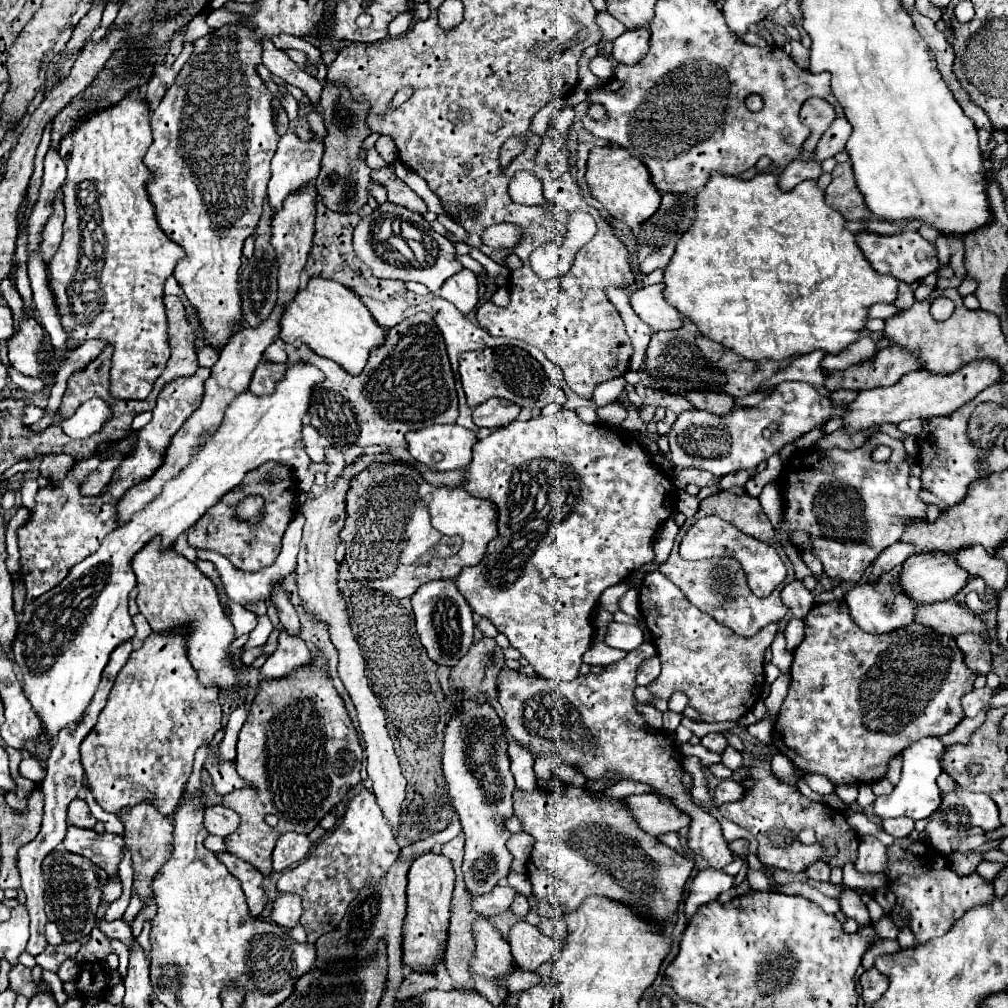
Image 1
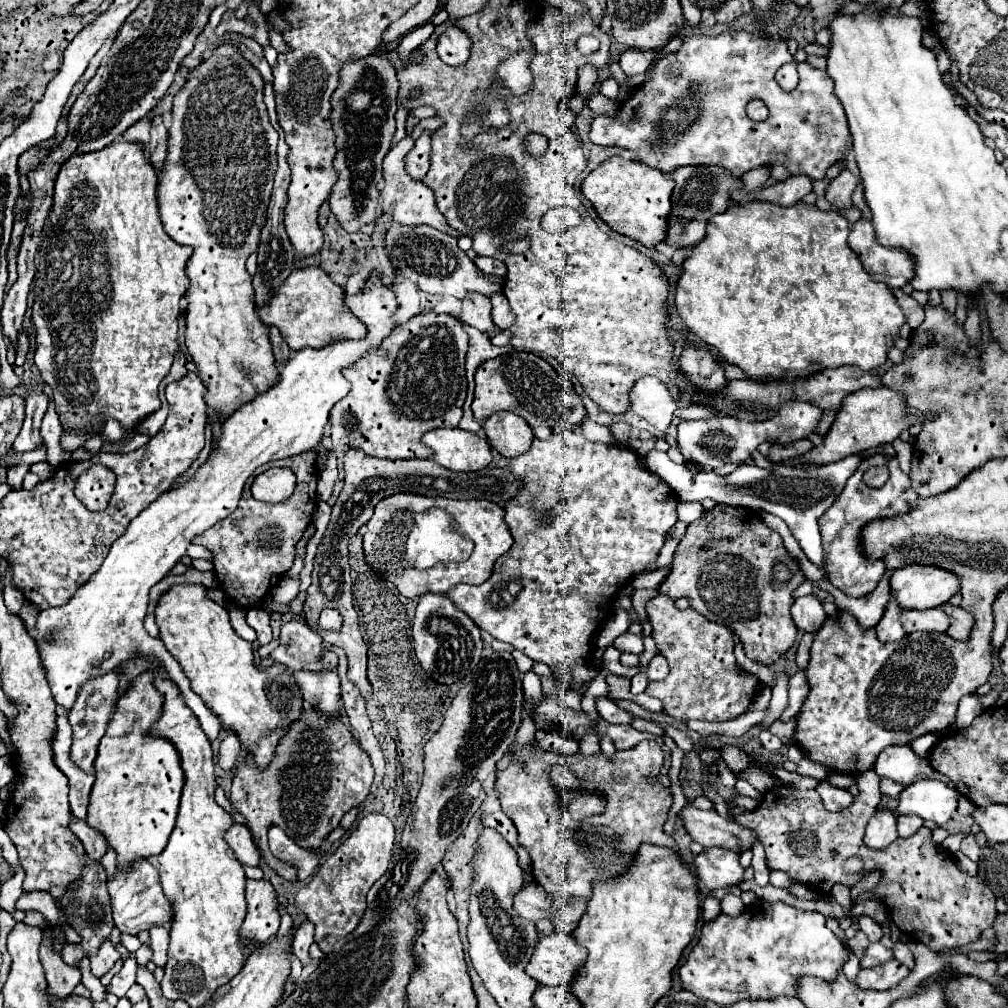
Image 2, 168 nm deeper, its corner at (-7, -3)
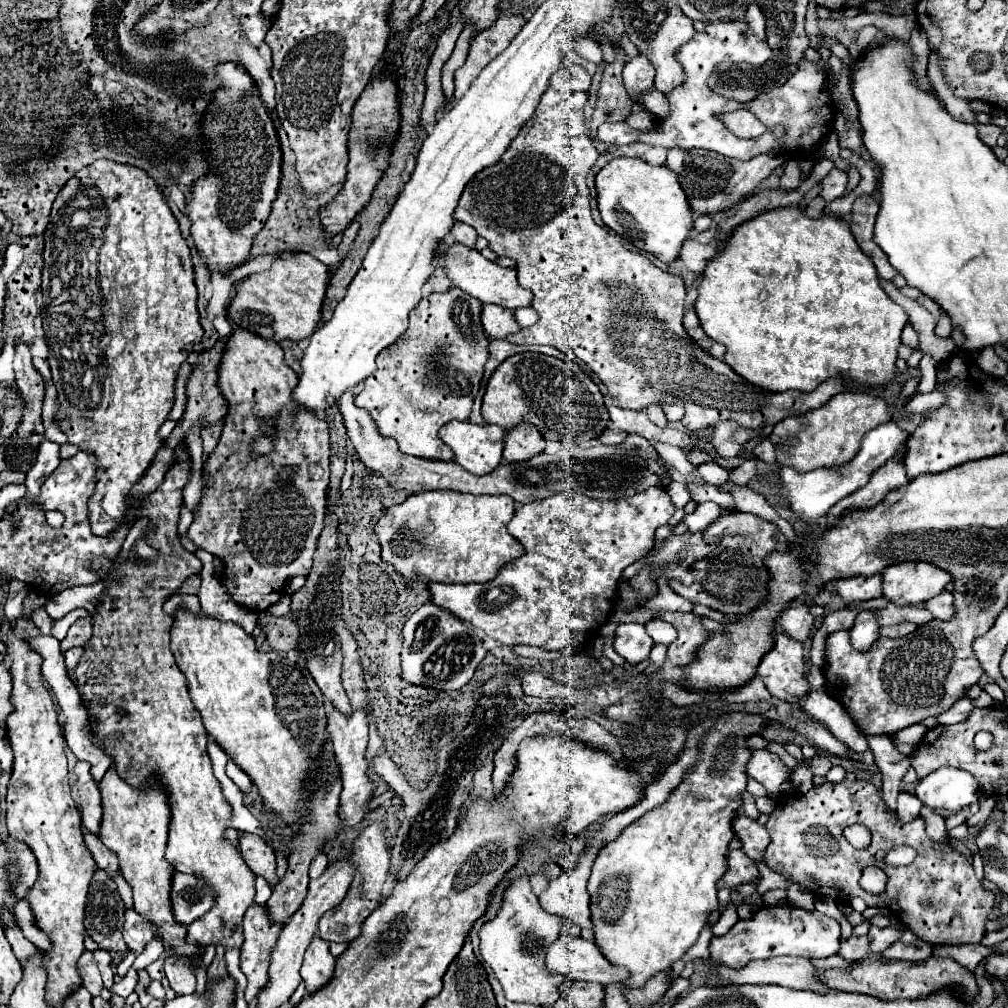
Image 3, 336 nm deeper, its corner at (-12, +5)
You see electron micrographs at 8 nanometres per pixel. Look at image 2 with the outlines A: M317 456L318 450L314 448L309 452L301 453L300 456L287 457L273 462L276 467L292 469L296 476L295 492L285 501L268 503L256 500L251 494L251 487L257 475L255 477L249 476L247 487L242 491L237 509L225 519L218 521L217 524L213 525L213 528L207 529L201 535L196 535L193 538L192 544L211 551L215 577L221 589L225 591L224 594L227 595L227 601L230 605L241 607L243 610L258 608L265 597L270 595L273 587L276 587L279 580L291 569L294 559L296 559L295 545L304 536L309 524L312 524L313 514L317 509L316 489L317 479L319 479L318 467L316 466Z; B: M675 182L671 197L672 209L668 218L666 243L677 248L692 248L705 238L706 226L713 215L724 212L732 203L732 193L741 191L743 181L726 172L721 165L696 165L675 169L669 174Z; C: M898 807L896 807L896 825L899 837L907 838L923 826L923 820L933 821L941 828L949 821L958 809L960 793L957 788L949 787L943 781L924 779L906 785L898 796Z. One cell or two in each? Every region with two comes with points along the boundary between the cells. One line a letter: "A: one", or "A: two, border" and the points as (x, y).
A: one
B: one
C: two, border (896, 814), (913, 813), (922, 820)

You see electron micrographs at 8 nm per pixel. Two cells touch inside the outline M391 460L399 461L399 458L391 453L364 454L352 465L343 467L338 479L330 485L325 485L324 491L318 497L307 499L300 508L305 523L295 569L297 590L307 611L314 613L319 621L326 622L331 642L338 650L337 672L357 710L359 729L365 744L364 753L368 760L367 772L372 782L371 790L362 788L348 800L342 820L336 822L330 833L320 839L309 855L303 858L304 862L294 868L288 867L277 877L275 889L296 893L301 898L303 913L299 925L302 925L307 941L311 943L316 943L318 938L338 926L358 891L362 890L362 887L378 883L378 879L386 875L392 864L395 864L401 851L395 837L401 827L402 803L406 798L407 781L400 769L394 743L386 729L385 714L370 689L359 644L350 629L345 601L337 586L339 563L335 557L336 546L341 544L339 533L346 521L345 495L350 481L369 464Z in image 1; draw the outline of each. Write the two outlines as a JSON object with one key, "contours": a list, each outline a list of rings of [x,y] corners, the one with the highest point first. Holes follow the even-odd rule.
{"contours":[[[[391,453],[364,454],[356,459],[352,465],[343,467],[343,472],[338,475],[338,479],[325,485],[324,491],[318,497],[312,500],[307,499],[300,508],[300,513],[305,517],[302,537],[299,544],[299,553],[297,556],[296,577],[299,597],[302,597],[303,605],[308,612],[314,613],[319,621],[326,622],[329,629],[329,636],[335,649],[338,650],[339,663],[337,672],[340,680],[344,683],[344,688],[348,691],[357,717],[360,722],[360,731],[362,732],[365,744],[364,753],[367,757],[367,772],[372,782],[371,792],[377,799],[380,811],[383,812],[385,820],[388,822],[393,834],[398,835],[401,827],[402,803],[406,798],[407,781],[400,769],[398,756],[396,756],[394,743],[389,737],[386,729],[385,714],[379,702],[370,689],[368,679],[365,673],[365,663],[361,656],[361,650],[357,639],[354,639],[353,631],[350,629],[349,615],[345,601],[339,586],[337,586],[337,576],[339,563],[335,557],[336,546],[341,544],[339,533],[346,521],[346,503],[345,495],[349,489],[350,481],[362,473],[369,464],[374,462],[399,461]]],[[[362,788],[346,804],[344,815],[330,833],[326,833],[298,866],[288,867],[277,877],[275,889],[296,893],[303,906],[299,925],[304,928],[307,941],[316,943],[338,926],[348,905],[362,887],[378,883],[395,864],[400,853],[396,835],[380,811],[374,792]]]]}

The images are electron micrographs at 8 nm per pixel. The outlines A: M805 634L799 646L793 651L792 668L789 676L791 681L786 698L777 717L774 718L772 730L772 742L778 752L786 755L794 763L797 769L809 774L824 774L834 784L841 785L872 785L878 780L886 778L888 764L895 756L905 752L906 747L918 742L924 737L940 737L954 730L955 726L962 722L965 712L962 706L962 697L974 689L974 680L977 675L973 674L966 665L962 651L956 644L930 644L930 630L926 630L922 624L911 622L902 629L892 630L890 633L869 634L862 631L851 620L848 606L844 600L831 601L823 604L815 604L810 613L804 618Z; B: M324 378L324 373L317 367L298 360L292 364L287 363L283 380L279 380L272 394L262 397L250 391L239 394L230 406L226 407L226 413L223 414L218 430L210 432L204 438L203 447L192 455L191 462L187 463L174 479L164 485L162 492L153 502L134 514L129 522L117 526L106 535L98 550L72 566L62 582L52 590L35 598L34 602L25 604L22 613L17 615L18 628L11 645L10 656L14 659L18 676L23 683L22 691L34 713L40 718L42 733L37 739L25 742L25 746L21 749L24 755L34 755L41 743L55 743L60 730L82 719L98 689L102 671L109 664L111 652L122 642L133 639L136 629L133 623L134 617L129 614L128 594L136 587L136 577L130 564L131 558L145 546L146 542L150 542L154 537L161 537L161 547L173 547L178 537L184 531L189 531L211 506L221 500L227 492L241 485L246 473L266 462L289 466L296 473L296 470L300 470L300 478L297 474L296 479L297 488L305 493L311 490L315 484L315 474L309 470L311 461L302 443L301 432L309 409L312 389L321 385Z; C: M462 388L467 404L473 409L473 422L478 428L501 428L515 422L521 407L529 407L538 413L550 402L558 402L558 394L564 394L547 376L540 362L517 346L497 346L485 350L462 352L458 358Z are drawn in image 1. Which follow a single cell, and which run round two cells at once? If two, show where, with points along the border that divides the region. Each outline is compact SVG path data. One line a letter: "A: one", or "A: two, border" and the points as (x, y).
A: one
B: one
C: two, border (520, 407), (505, 398), (492, 396), (472, 408)

